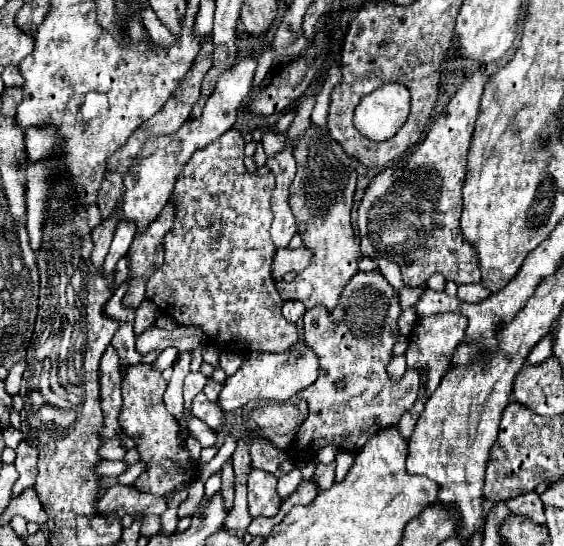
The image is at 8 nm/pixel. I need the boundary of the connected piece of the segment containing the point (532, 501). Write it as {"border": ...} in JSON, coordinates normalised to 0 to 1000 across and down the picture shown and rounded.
{"border":[[[936,901],[918,912],[904,912],[904,916],[897,916],[897,927],[911,941],[929,941],[933,949],[947,952],[950,960],[965,963],[965,927],[961,927],[957,908],[950,901]]]}

